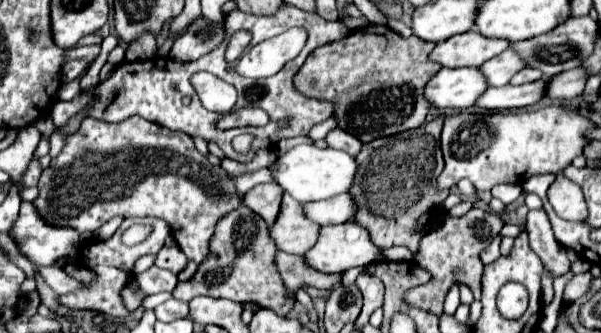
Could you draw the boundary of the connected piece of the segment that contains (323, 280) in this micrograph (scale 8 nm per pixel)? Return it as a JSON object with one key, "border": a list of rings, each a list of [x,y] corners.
{"border":[[[278,252],[274,258],[276,266],[278,266],[278,274],[282,278],[282,284],[286,286],[288,294],[296,294],[298,288],[304,286],[314,286],[314,288],[334,288],[342,274],[322,274],[316,270],[310,270],[304,264],[302,256],[294,256],[294,254],[286,254],[286,252]]]}

